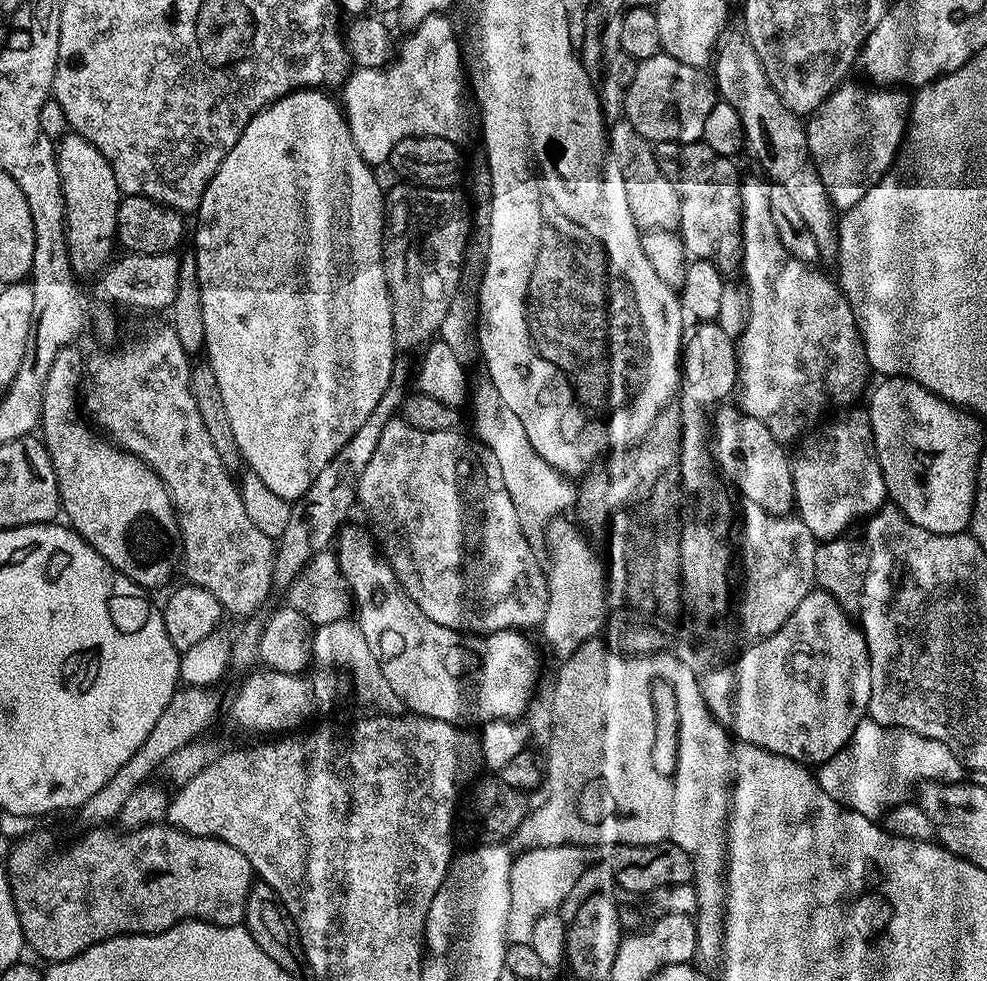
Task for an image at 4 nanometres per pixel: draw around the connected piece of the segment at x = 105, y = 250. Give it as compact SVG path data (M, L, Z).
M65 134L60 137L56 149L58 162L58 178L62 182L62 194L66 206L66 226L68 227L68 253L72 263L72 271L77 274L83 272L99 273L113 259L112 247L117 247L116 223L118 222L118 206L122 193L118 182L114 178L112 164L86 138L75 134Z

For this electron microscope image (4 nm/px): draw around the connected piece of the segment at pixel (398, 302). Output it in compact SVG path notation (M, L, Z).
M398 182L384 201L384 273L392 303L394 338L397 349L425 347L439 333L450 306L458 298L464 275L464 252L472 235L472 210L467 195L454 188L422 188L411 182Z

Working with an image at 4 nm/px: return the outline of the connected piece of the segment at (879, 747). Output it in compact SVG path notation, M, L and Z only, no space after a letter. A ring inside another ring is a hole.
M871 718L858 722L850 742L826 763L819 765L816 781L843 808L879 821L887 809L905 803L921 782L938 780L960 782L965 779L966 765L949 744L926 738L905 728L891 728Z

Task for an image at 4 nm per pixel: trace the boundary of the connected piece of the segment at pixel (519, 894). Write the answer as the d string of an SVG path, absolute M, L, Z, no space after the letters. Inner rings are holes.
M578 844L521 851L513 859L511 868L511 894L516 896L516 920L532 920L534 924L542 914L557 911L587 868L585 852ZM520 900L528 900L528 904L520 904Z

